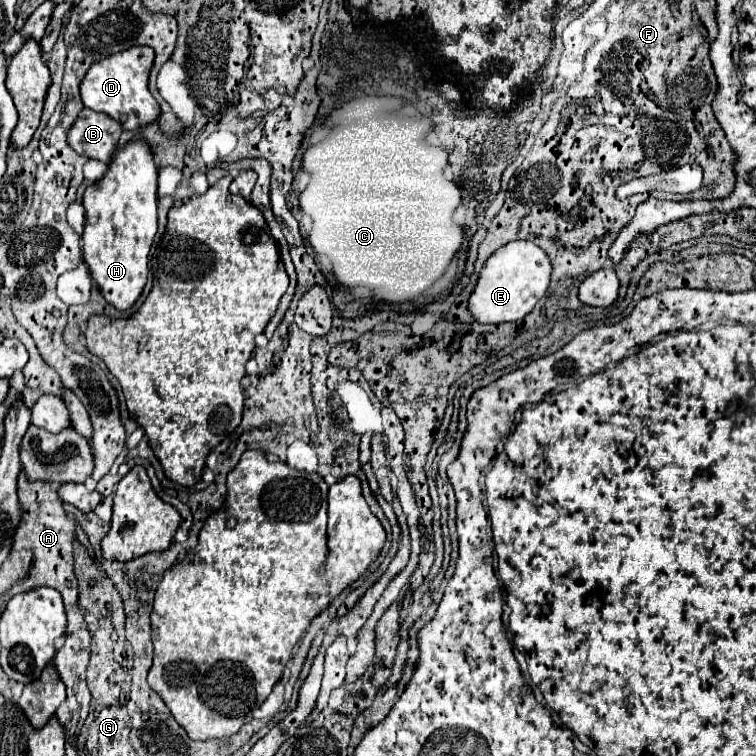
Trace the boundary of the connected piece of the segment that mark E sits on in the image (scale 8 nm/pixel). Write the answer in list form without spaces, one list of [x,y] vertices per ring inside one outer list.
[[[509,241],[499,247],[483,265],[477,285],[469,297],[467,309],[479,323],[519,321],[545,295],[551,277],[549,257],[531,241]]]

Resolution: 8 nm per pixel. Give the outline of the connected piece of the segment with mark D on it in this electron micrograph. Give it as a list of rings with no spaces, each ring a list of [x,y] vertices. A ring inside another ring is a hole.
[[[147,45],[131,47],[127,51],[109,55],[93,63],[79,85],[83,105],[113,117],[115,121],[121,123],[125,131],[135,131],[141,125],[153,123],[159,117],[159,105],[147,87],[151,65],[153,65],[153,49]]]

